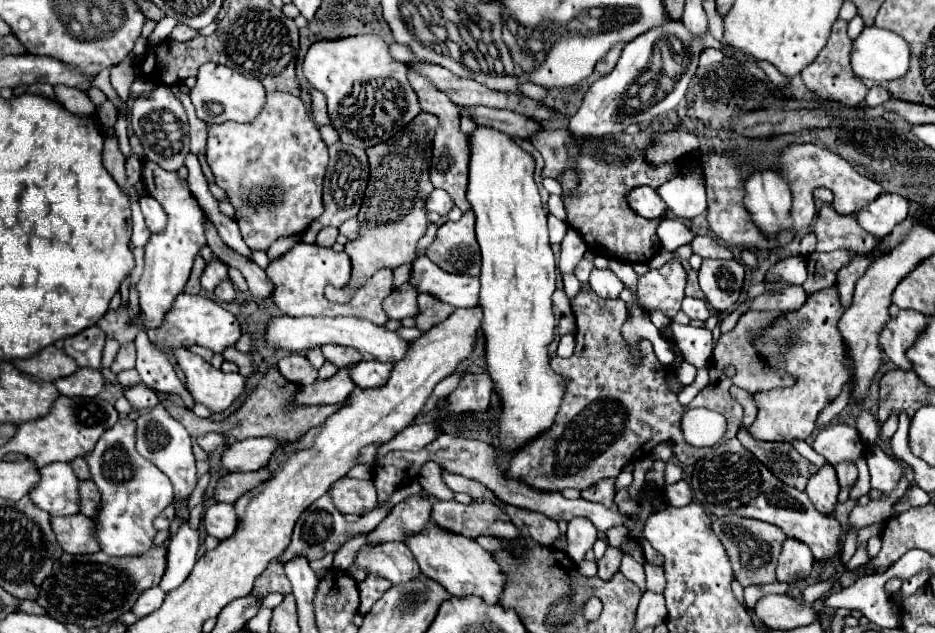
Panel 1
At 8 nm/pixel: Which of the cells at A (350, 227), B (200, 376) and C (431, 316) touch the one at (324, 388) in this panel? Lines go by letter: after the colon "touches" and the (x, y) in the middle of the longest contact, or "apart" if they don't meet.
A: apart
B: apart
C: apart

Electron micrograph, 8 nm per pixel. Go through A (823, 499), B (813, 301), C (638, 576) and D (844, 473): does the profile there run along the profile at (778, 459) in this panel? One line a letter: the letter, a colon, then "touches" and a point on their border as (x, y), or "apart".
A: touches (808, 479)
B: touches (764, 440)
C: apart
D: apart

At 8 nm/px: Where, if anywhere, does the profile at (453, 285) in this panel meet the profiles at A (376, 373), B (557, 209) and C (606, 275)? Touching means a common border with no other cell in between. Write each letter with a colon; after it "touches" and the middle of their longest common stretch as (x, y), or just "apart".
A: apart
B: apart
C: apart

